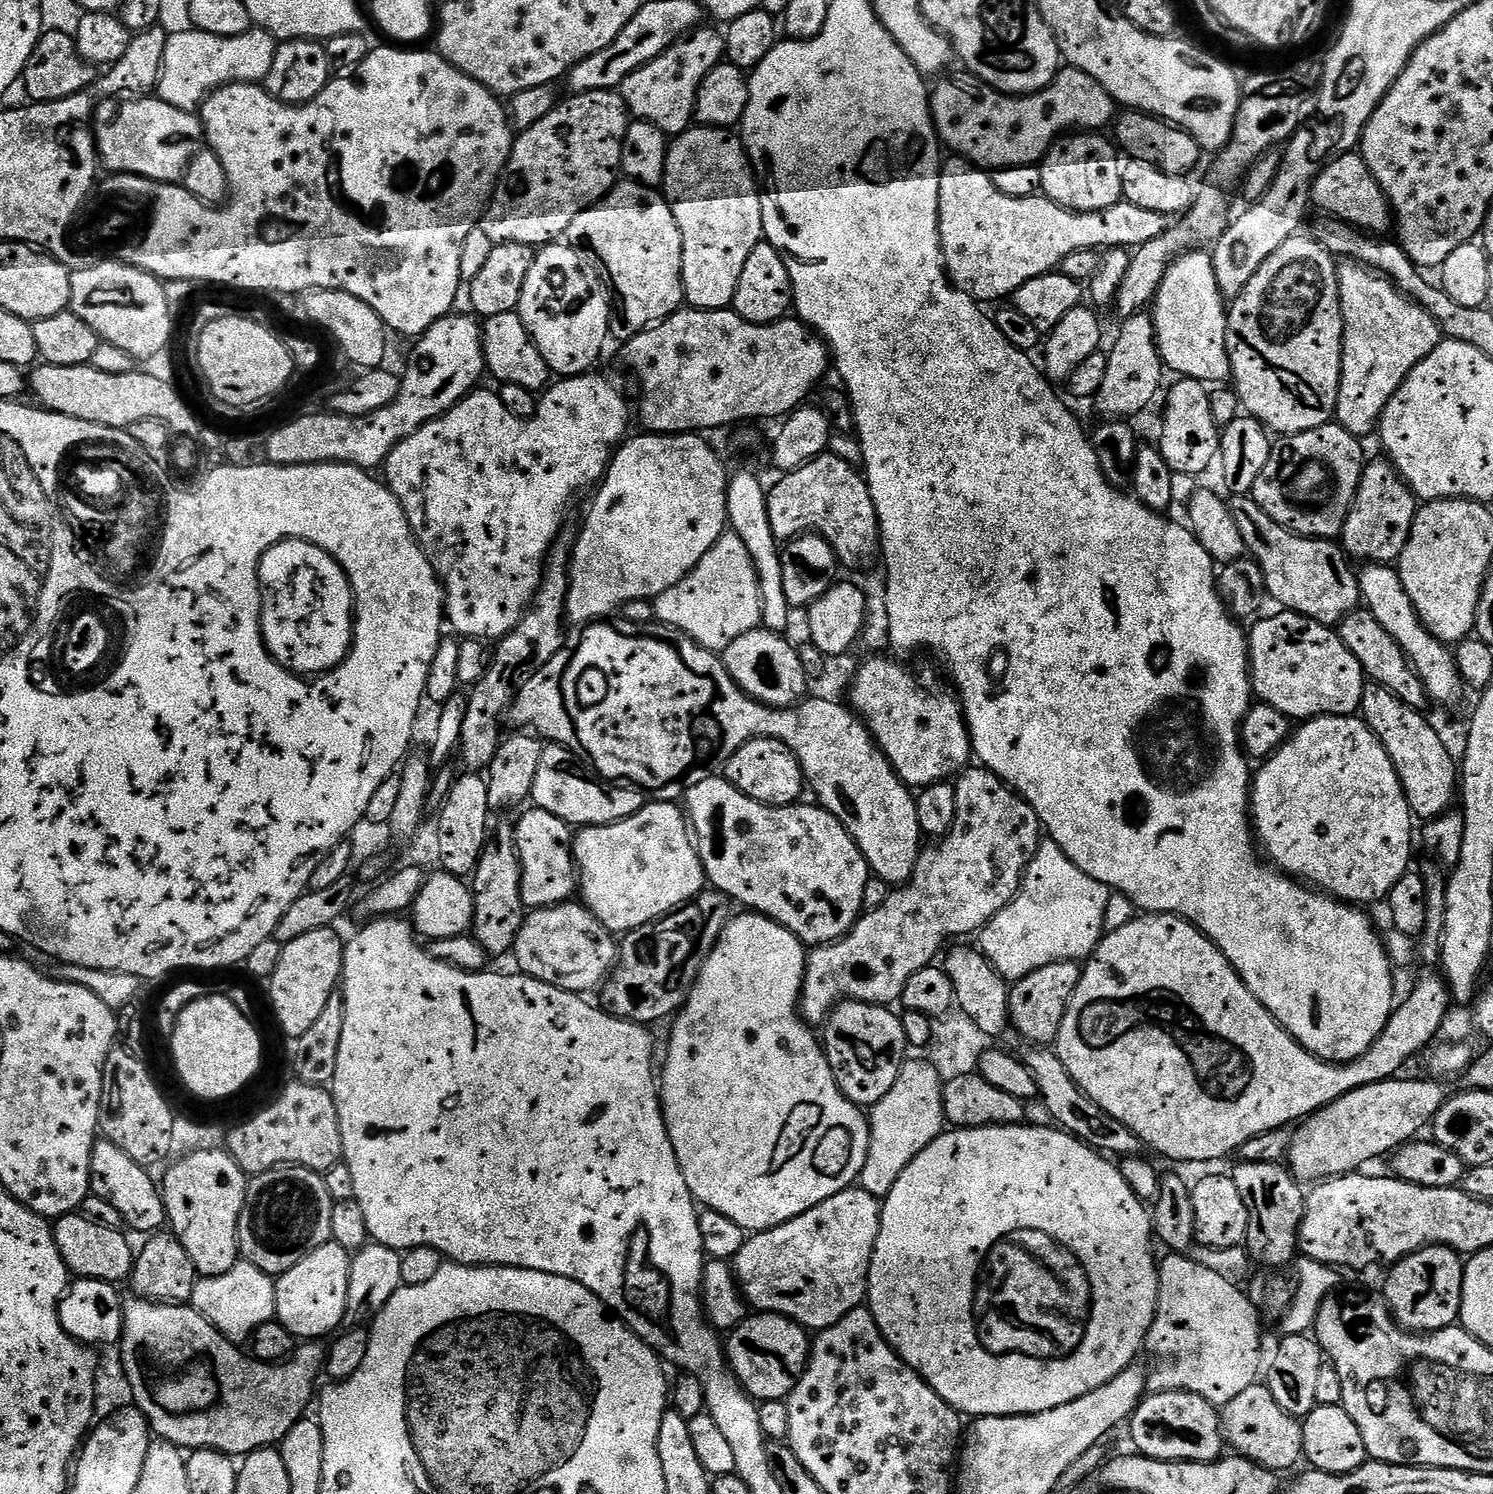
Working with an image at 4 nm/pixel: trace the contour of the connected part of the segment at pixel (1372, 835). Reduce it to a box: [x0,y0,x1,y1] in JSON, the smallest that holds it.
[1250,715,1414,906]

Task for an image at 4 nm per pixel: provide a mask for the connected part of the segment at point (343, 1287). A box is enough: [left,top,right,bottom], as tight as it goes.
[275,1242,352,1342]

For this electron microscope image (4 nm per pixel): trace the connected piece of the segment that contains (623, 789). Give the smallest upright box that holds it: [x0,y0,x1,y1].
[530,746,646,826]

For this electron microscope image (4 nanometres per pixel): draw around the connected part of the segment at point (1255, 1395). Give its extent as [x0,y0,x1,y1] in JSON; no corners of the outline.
[1222,1382,1304,1474]

